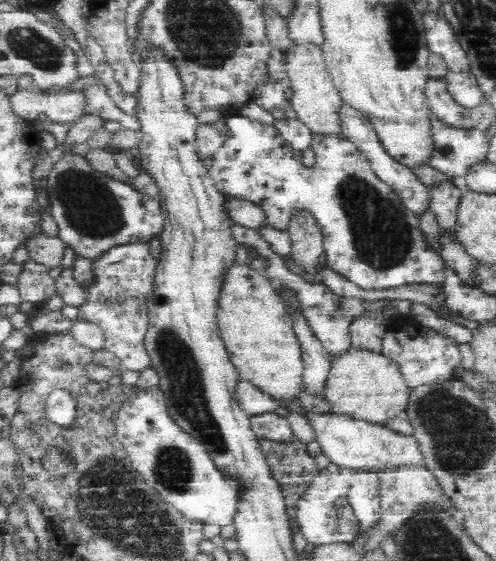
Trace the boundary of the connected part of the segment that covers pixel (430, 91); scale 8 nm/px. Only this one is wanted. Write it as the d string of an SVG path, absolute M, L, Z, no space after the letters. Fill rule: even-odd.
M430 78L425 86L425 96L429 109L438 116L438 119L452 127L472 129L474 122L470 110L454 101L443 79Z

